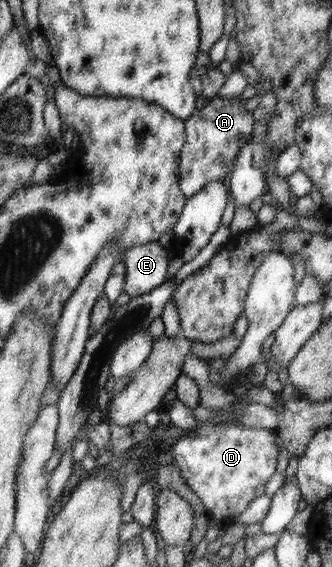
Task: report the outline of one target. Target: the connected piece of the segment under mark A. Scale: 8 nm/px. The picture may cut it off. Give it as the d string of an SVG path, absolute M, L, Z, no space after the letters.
M216 96L196 109L194 115L187 118L186 142L178 160L178 184L185 197L190 198L202 191L212 180L224 180L235 167L235 160L238 158L239 152L249 143L250 132L254 128L252 112L245 108L245 103L246 100L242 100L240 97L219 98Z

